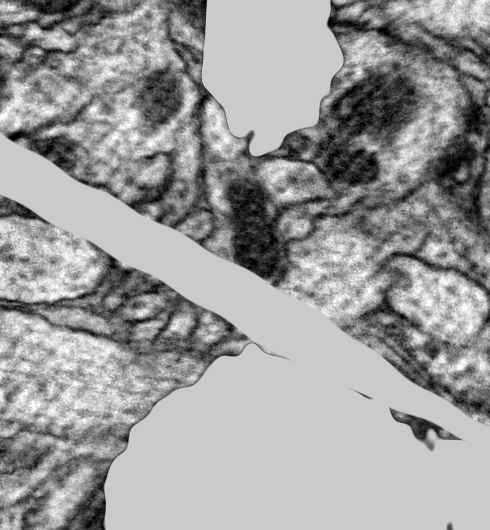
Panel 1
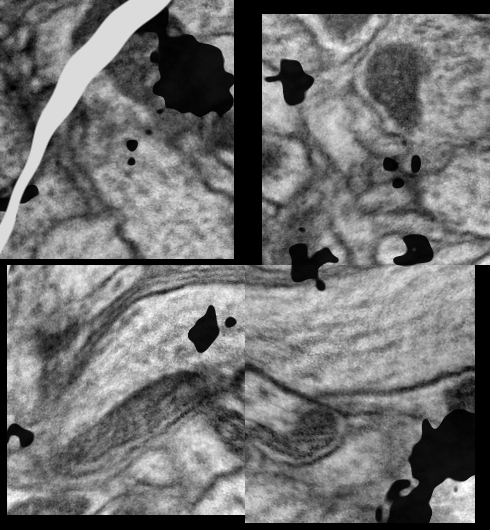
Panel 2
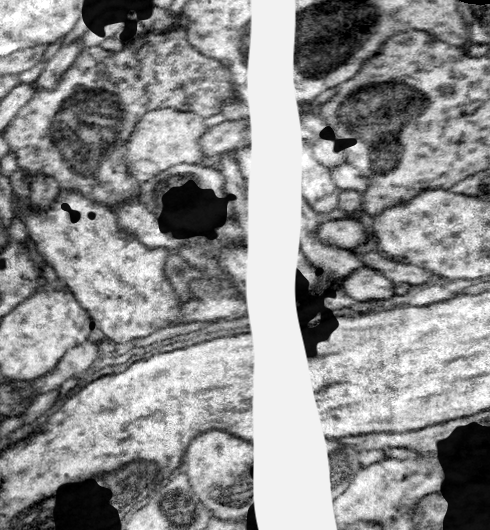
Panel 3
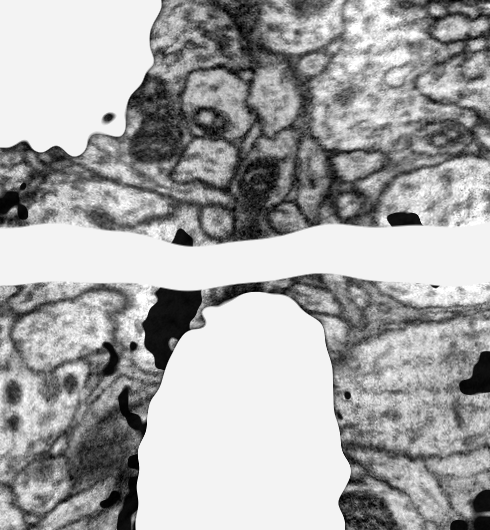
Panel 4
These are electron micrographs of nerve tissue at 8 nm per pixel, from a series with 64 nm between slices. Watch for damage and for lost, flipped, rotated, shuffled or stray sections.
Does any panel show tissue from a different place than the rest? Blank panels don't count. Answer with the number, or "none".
none

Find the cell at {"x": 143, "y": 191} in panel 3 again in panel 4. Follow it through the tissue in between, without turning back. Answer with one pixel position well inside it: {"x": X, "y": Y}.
{"x": 216, "y": 162}

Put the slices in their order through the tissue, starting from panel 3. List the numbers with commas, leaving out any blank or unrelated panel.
3, 2, 1, 4

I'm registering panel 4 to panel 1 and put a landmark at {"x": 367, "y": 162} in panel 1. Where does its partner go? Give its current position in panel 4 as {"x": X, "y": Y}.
{"x": 140, "y": 143}

